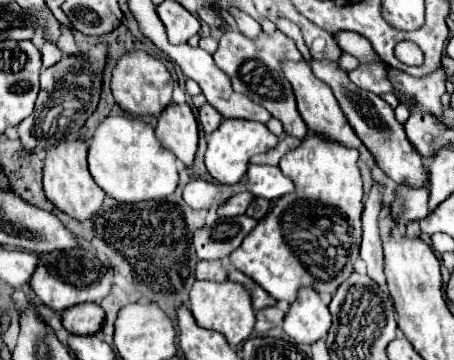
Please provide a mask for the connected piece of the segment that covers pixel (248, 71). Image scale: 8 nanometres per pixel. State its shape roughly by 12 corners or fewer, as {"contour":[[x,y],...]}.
{"contour":[[228,28],[214,54],[232,88],[270,110],[286,134],[308,128],[284,78],[294,40]]}

